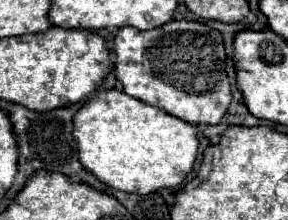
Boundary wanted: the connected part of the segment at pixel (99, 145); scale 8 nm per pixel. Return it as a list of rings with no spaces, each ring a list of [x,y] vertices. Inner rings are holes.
[[[116,89],[98,91],[76,113],[74,135],[86,169],[114,189],[140,195],[180,185],[192,171],[200,145],[196,125],[166,115],[162,109]]]

